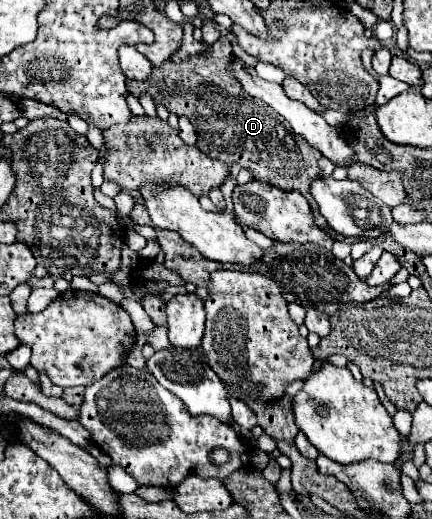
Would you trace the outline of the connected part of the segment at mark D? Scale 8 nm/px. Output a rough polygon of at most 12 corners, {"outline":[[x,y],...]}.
{"outline":[[226,37],[128,81],[188,117],[198,149],[298,189],[310,205],[316,149],[248,97]]}

